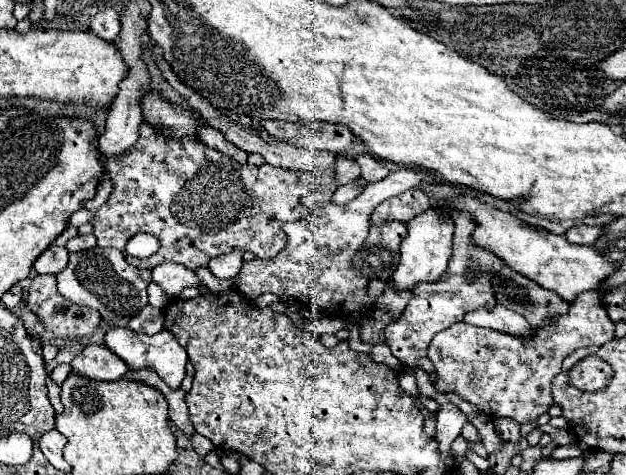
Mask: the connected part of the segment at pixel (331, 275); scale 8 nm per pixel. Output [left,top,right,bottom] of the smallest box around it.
[235,168,431,316]

